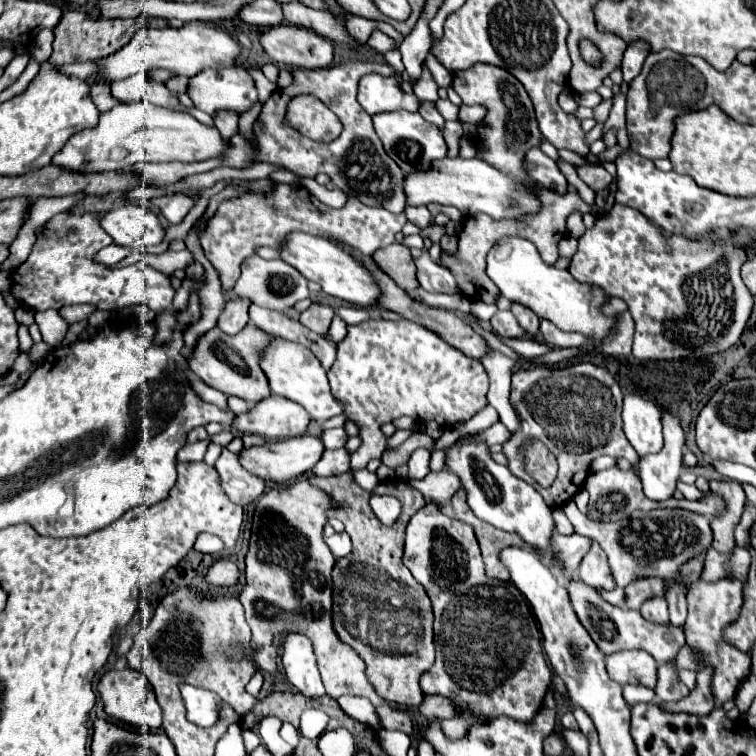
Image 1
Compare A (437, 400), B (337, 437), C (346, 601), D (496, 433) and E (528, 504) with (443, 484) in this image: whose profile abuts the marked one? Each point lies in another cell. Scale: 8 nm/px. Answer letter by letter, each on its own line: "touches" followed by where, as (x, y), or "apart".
A: apart
B: apart
C: touches (416, 489)
D: apart
E: touches (456, 475)

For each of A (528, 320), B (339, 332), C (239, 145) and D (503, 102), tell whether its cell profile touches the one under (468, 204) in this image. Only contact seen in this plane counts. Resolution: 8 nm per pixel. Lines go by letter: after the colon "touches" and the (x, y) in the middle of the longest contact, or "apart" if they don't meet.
A: apart
B: apart
C: touches (403, 189)
D: touches (501, 171)

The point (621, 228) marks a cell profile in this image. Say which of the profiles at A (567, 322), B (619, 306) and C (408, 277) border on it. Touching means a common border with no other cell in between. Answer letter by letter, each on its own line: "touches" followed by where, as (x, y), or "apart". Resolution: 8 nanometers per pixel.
A: touches (588, 283)
B: touches (622, 299)
C: apart

